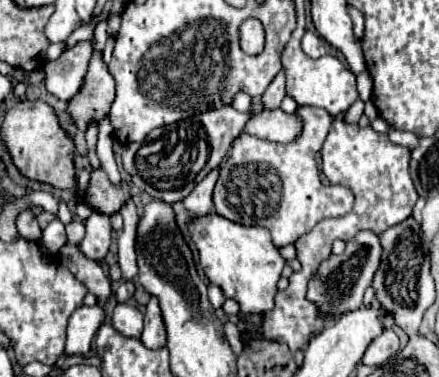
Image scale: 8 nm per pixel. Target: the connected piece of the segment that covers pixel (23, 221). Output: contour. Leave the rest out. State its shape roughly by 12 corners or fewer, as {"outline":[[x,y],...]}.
{"outline":[[24,209],[16,217],[18,233],[26,239],[40,241],[42,229],[36,215]]}

